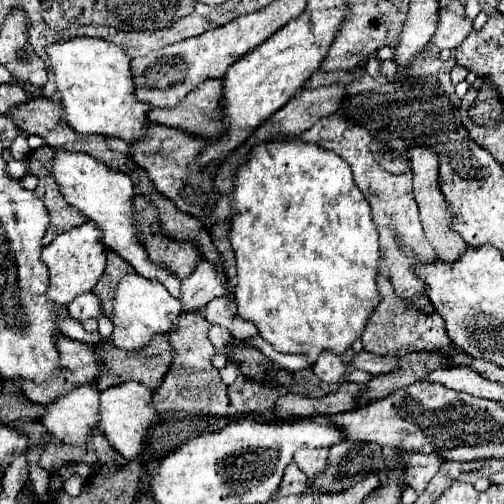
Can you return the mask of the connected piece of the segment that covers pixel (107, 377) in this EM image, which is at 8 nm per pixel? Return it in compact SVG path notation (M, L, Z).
M166 335L154 337L152 345L148 345L142 351L134 351L134 353L126 353L122 349L114 347L114 345L104 345L102 349L94 347L94 351L98 355L102 355L102 361L106 361L106 373L102 373L102 377L94 385L98 391L110 389L114 385L122 385L126 381L140 381L142 385L146 385L146 387L150 387L154 391L154 389L160 387L162 379L166 377L166 371L168 371L168 367L172 363L172 357L174 357L174 349L172 349L172 345L170 345Z

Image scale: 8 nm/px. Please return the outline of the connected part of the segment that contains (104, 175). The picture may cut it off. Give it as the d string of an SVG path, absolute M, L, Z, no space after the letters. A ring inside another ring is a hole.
M56 151L54 157L54 181L60 185L60 191L64 195L64 199L76 207L78 211L82 211L94 225L98 225L98 229L102 229L104 237L104 245L112 251L116 251L118 255L122 255L134 269L138 275L146 277L146 279L156 279L162 285L166 285L166 289L170 291L172 297L180 299L180 277L172 271L168 271L164 265L160 263L152 263L148 259L148 253L144 249L144 245L138 239L138 229L136 229L136 219L134 219L134 207L132 207L132 199L134 199L134 183L132 179L122 173L122 171L112 171L110 167L102 165L102 161L86 155L86 153L70 153L70 151Z

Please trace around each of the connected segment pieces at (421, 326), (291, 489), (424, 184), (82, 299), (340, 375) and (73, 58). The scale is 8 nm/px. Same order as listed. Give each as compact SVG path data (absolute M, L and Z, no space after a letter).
M378 275L378 289L380 289L382 303L374 309L374 313L372 313L372 317L366 325L366 331L362 335L364 351L378 353L378 355L390 355L390 357L404 357L406 353L414 353L414 351L416 353L420 353L420 351L426 351L426 353L440 351L440 353L448 355L448 361L454 367L460 367L460 365L468 367L468 355L452 345L450 337L446 335L444 321L438 313L420 311L416 305L398 297L392 289L392 283L384 275Z
M292 461L292 463L286 467L286 471L284 471L284 479L282 479L282 485L280 485L276 497L302 493L302 491L306 491L306 483L308 483L308 475L302 473L302 471L298 469L298 465Z
M422 147L410 149L410 167L412 167L412 173L414 173L414 197L416 197L416 203L420 207L420 217L422 217L422 227L424 227L426 239L432 243L438 259L454 261L454 259L460 257L458 253L464 253L466 243L458 233L454 233L450 229L450 215L448 215L448 209L446 209L446 199L442 197L442 193L438 189L438 159L436 159L436 153L432 149L422 149Z
M92 293L80 295L76 297L70 305L68 305L68 315L74 317L76 321L86 321L86 319L98 319L102 315L102 307L100 307L100 299Z
M324 351L318 361L314 363L312 367L314 375L322 381L322 383L328 383L328 385L334 385L334 383L340 383L346 375L346 363L342 361L342 357L330 353L330 351Z
M76 37L70 41L58 41L46 51L56 73L58 97L64 103L62 119L74 131L128 141L140 141L146 137L148 111L152 107L134 97L136 87L130 73L130 57L122 47L102 39Z

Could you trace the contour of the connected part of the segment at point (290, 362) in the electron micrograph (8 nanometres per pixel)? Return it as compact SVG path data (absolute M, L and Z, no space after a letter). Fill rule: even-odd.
M260 335L254 337L254 339L248 339L248 343L256 345L272 363L276 363L276 365L280 365L280 367L288 367L288 371L292 371L292 373L310 367L310 363L308 363L306 357L302 357L302 355L282 355L282 353L274 351Z

